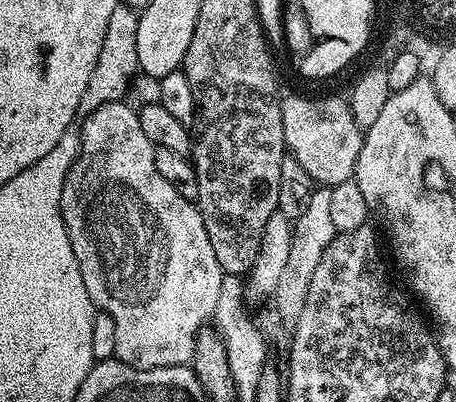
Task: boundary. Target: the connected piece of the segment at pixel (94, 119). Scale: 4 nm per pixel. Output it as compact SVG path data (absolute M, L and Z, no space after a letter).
M125 101L105 102L104 105L98 106L96 109L89 111L81 119L82 130L78 134L78 158L72 164L72 168L68 172L68 176L64 180L64 192L60 192L60 208L62 209L62 219L66 225L68 232L68 240L72 244L72 252L76 256L76 264L80 264L80 276L84 276L84 288L88 288L88 296L94 302L98 310L108 312L108 316L112 316L112 321L116 324L116 352L115 358L119 358L124 364L128 364L132 368L140 368L141 370L151 370L152 368L168 368L169 366L185 366L194 357L194 345L198 339L199 332L213 319L214 309L216 308L216 300L219 299L220 282L223 276L220 268L220 260L216 260L216 251L212 248L212 240L208 240L208 228L204 228L204 220L202 213L198 211L197 205L191 199L180 196L180 192L176 192L176 188L172 188L172 184L168 184L168 180L164 180L164 176L160 176L160 172L156 172L156 156L154 155L154 145L152 140L148 140L148 136L144 136L144 128L138 119L138 110L135 107L125 106Z

